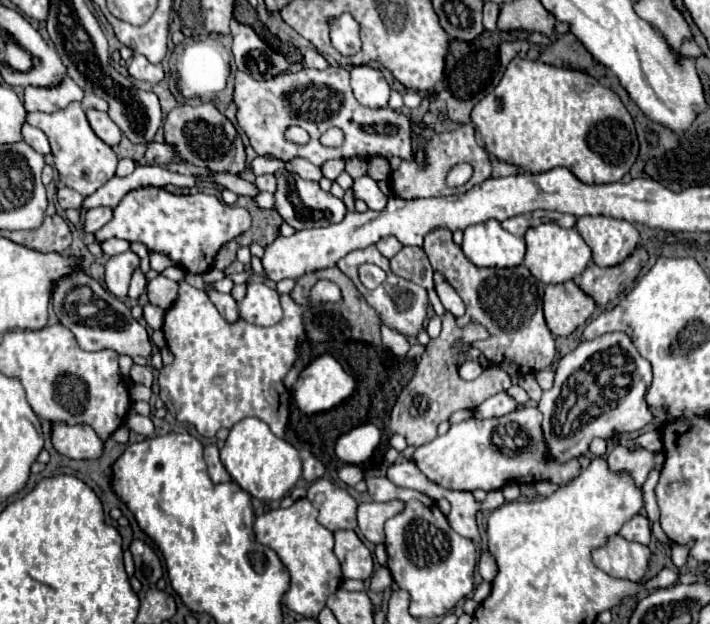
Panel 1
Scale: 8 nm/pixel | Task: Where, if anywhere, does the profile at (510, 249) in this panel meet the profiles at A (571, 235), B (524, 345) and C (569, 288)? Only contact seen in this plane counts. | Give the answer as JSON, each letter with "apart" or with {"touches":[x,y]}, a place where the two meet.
{"A":{"touches":[524,250]},"B":{"touches":[485,267]},"C":"apart"}

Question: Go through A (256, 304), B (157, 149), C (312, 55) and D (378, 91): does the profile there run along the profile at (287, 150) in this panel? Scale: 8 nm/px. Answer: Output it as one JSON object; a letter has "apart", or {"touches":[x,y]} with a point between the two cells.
{"A":"apart","B":"apart","C":{"touches":[316,68]},"D":{"touches":[357,100]}}

